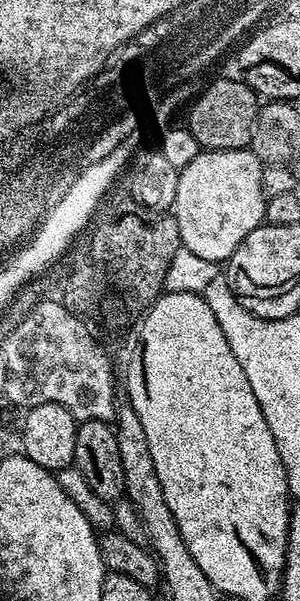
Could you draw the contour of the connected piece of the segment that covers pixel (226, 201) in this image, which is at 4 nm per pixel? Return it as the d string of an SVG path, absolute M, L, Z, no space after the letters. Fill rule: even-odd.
M250 148L243 150L201 149L190 164L180 171L178 196L172 210L178 220L180 245L183 249L217 264L232 253L264 222L266 195L262 188L264 166Z

